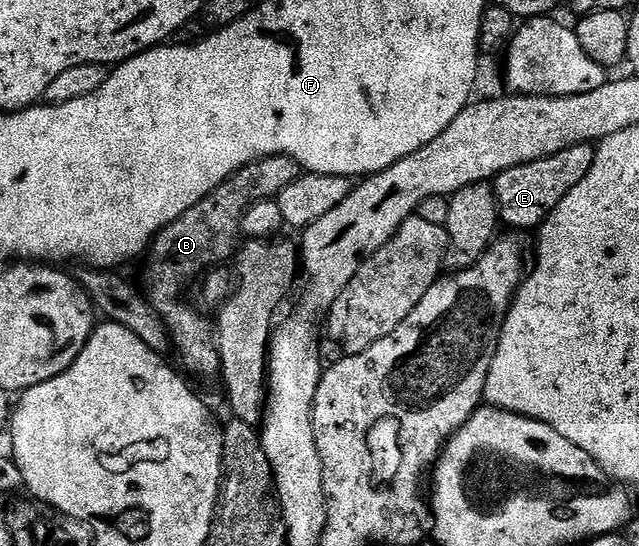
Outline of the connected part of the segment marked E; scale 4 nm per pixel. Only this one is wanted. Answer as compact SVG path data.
M583 142L577 146L566 148L552 158L534 160L530 164L522 164L502 172L494 180L496 191L496 207L500 210L500 221L505 227L513 226L516 230L535 231L541 222L545 222L548 214L561 200L590 172L590 164L596 159L596 146Z

